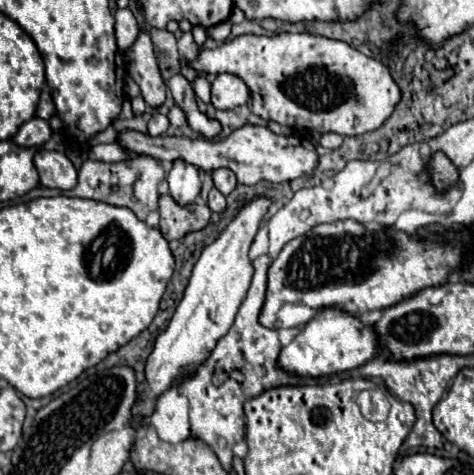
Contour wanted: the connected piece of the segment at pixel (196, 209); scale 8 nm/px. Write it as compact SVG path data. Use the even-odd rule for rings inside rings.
M160 195L160 231L168 241L180 239L190 231L198 231L208 225L210 209L208 205L178 205L170 195Z

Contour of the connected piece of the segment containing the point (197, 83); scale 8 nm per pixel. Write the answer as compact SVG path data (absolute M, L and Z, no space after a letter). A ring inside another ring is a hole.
M196 77L194 81L192 81L192 89L194 89L194 93L202 99L202 101L208 101L210 99L210 83L208 83L208 79L206 77Z

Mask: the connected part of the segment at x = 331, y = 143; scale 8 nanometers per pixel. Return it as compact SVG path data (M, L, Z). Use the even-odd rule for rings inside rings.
M324 133L320 137L320 145L326 147L326 149L336 149L336 147L342 145L342 141L344 141L344 137L338 135L338 133Z

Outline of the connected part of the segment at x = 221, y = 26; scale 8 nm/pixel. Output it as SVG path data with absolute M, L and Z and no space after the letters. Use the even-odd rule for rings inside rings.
M230 21L218 23L216 27L210 27L210 29L208 29L208 37L216 39L216 41L224 41L224 39L228 39L230 29L232 29L232 23L230 23Z

